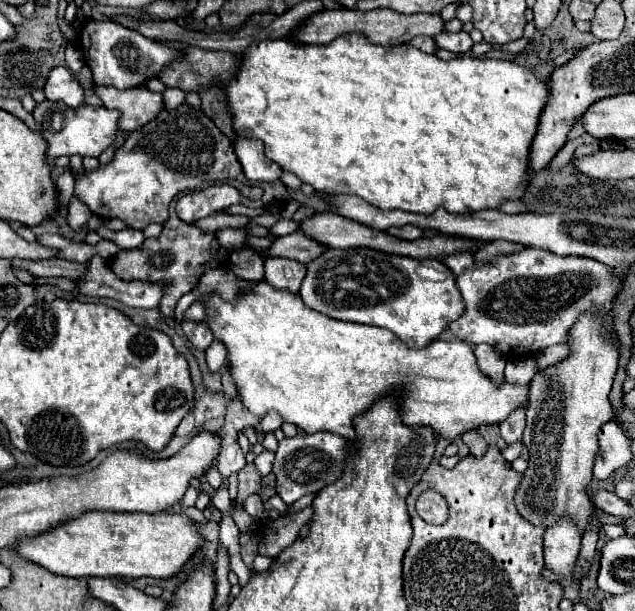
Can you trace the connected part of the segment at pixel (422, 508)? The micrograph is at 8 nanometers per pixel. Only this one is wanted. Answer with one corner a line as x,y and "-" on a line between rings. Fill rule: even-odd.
427,489
417,499
417,513
433,525
443,525
449,519
449,505
445,497
433,489

